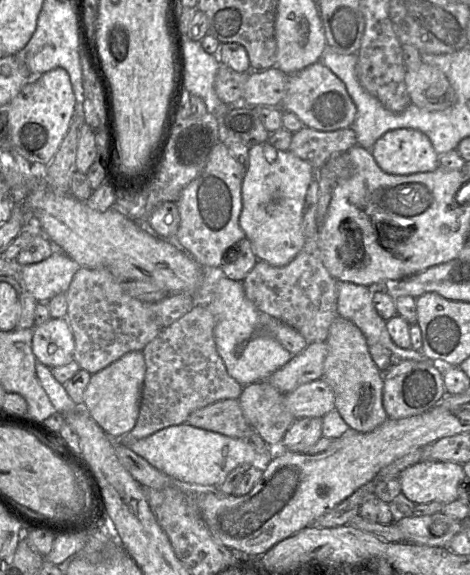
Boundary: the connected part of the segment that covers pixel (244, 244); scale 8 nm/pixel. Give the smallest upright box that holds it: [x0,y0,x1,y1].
[220,237,258,282]

